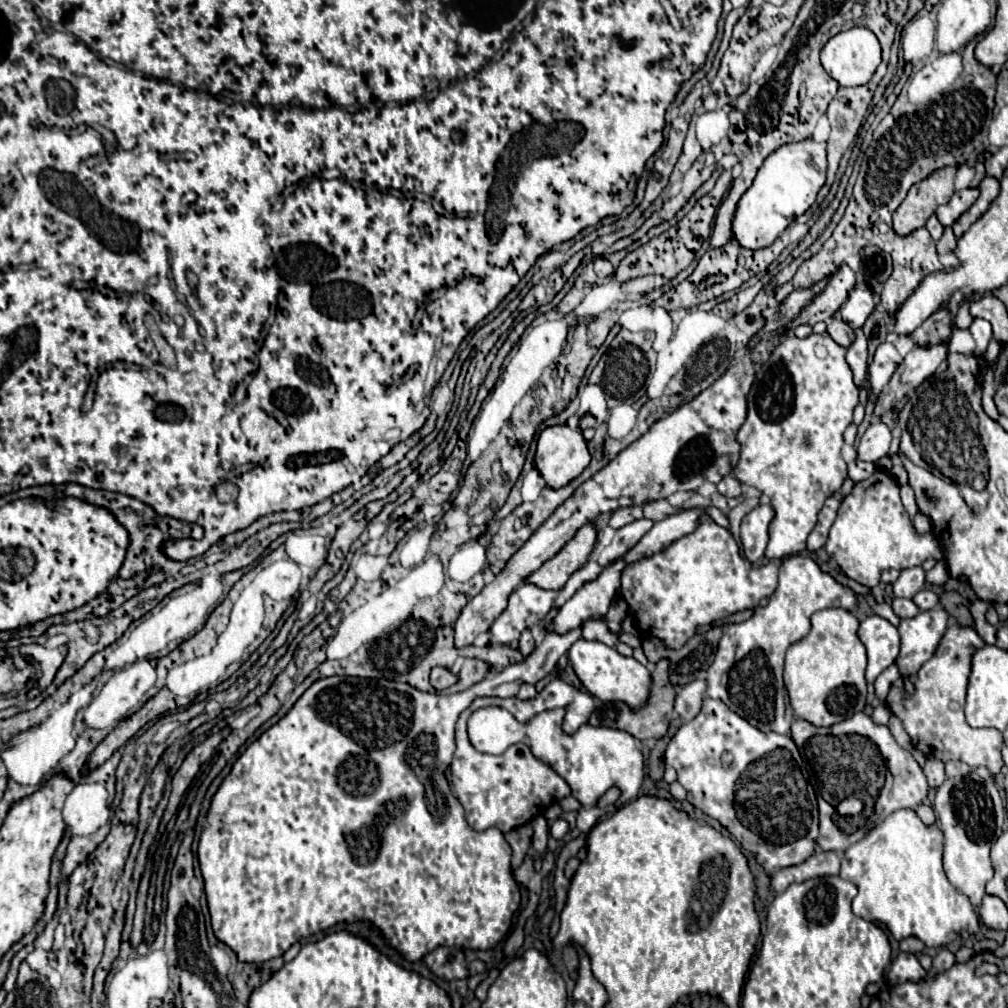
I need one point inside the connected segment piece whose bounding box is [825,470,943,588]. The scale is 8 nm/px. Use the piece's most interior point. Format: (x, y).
(872, 532)

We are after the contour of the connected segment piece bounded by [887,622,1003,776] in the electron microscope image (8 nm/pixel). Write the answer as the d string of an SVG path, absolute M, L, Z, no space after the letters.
M953 622L943 634L933 658L921 666L915 692L911 696L905 696L901 686L891 686L887 694L887 706L903 722L913 746L921 746L925 756L939 758L941 762L959 760L973 768L983 766L995 776L1003 766L1003 734L995 728L971 728L965 722L963 714L967 682L971 674L971 660L973 654L983 646L985 642L975 628Z

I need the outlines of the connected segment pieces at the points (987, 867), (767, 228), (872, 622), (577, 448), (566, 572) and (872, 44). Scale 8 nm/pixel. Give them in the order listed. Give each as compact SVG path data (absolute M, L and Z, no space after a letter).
M949 778L937 788L933 810L941 822L945 834L943 864L951 884L969 896L971 904L979 904L985 896L985 884L993 878L993 866L989 860L991 842L1003 832L1005 808L993 780L987 784L969 778Z
M805 138L801 142L783 144L773 154L767 156L759 168L751 188L741 196L735 218L733 236L743 248L765 248L775 242L775 238L801 214L805 214L821 186L825 184L827 170L827 144Z
M873 614L861 622L859 638L867 648L867 682L873 684L875 678L897 660L899 632L889 620Z
M567 424L563 426L551 426L545 428L537 440L537 454L535 454L535 468L545 478L547 486L551 488L563 488L571 480L575 480L591 462L591 454L587 450L587 442L581 434L581 430L573 430Z
M585 524L577 532L577 536L573 536L573 540L569 540L569 544L561 548L557 556L553 556L553 560L547 560L537 572L533 572L527 578L527 582L533 582L545 590L561 590L567 584L569 576L587 564L595 542L597 542L595 526Z
M851 28L833 36L821 50L821 64L831 78L841 86L861 86L873 78L873 72L881 64L881 44L877 36L867 28Z

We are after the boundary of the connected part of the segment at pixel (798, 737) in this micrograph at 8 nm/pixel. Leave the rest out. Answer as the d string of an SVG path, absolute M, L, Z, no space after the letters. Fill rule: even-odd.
M801 718L793 720L793 724L791 724L791 738L795 740L795 744L797 744L799 748L801 748L801 746L805 744L805 740L811 738L813 734L819 734L819 728L815 728L813 724L809 724L807 720L801 720Z

